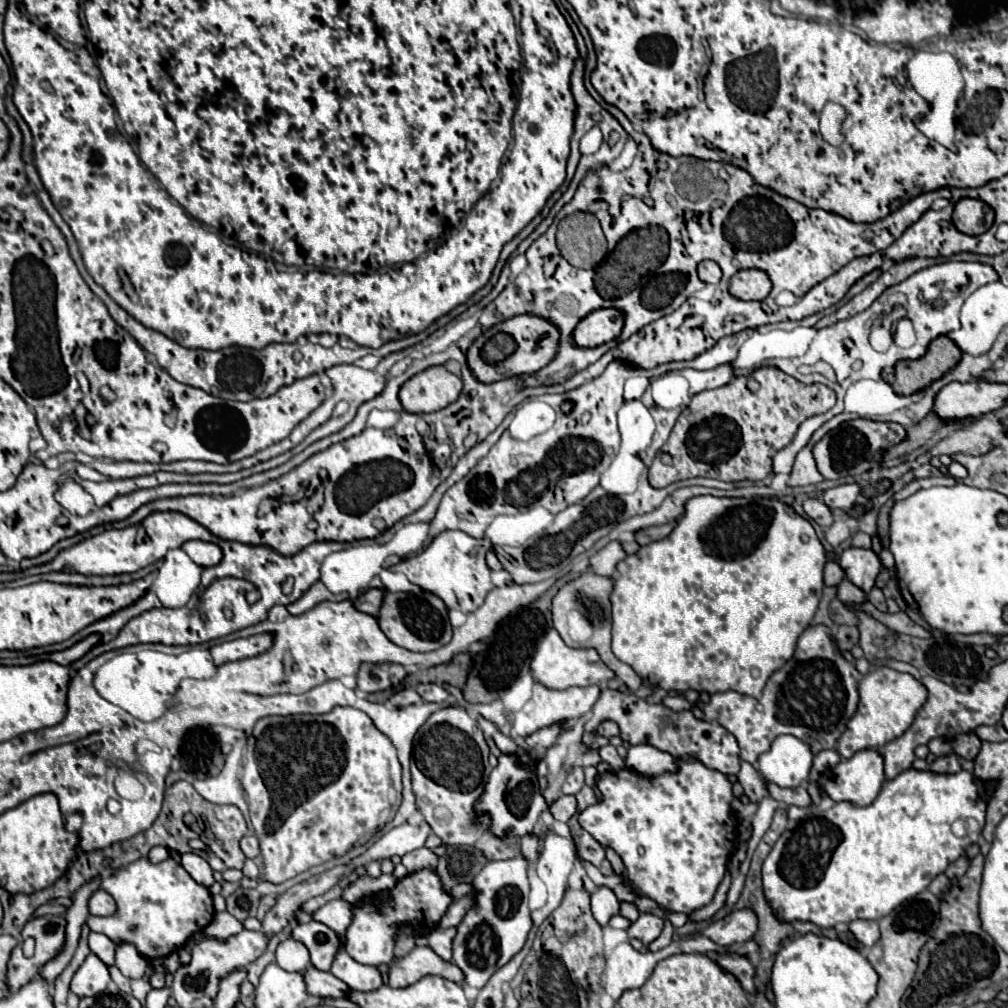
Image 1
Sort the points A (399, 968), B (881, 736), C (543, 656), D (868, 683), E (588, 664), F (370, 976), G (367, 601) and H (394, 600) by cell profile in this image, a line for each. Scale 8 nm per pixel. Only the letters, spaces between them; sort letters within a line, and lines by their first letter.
A
B D
C E
F
G
H

